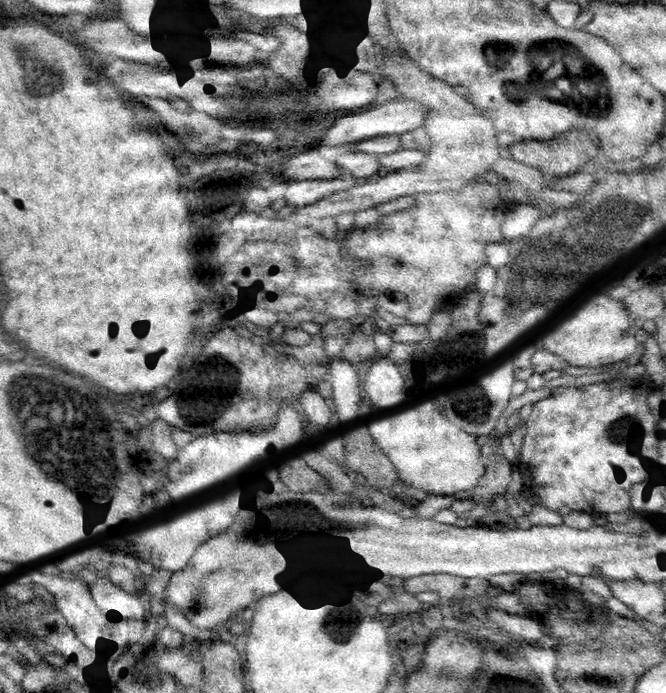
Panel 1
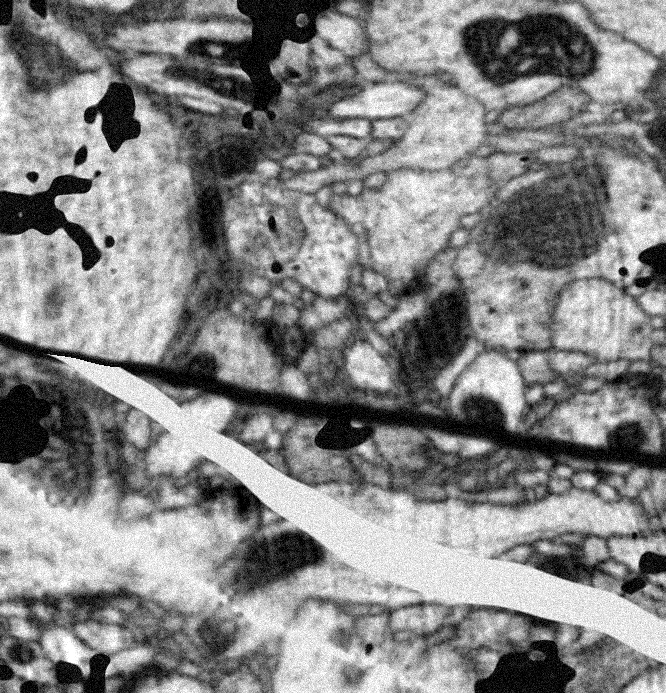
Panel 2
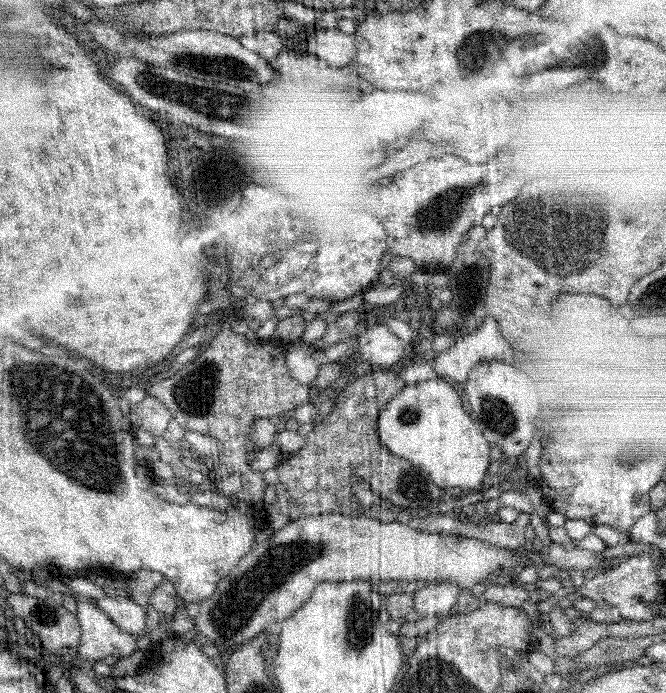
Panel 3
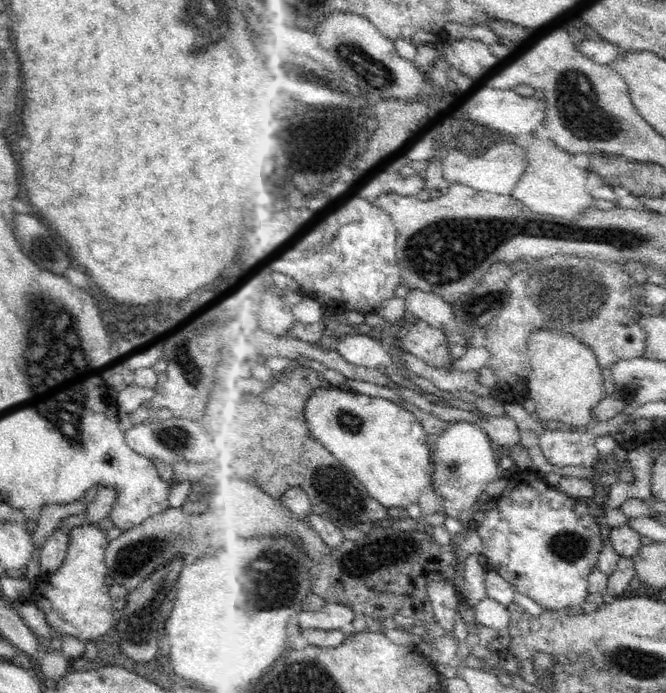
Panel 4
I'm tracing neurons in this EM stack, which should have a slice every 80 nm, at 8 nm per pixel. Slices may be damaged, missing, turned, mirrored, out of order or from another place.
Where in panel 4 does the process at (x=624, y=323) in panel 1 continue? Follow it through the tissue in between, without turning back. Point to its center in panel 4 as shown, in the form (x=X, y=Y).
(x=565, y=382)

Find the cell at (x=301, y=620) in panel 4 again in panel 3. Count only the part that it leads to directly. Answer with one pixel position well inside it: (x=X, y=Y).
(x=429, y=599)

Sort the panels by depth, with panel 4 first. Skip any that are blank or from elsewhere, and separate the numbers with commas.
4, 3, 2, 1

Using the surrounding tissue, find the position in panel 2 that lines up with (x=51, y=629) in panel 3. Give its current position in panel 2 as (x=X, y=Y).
(x=19, y=665)

